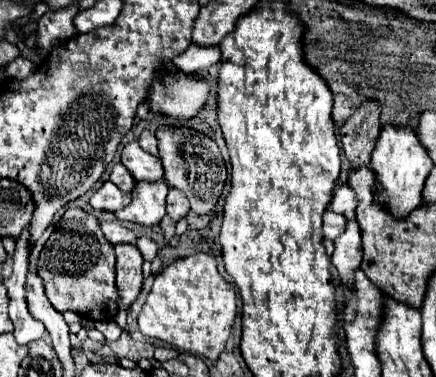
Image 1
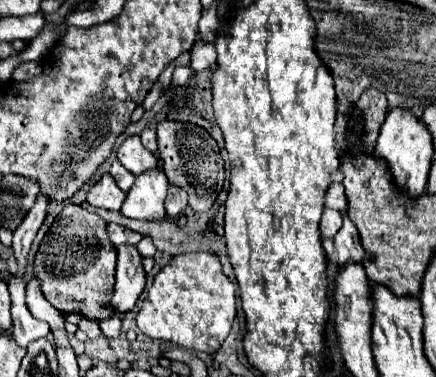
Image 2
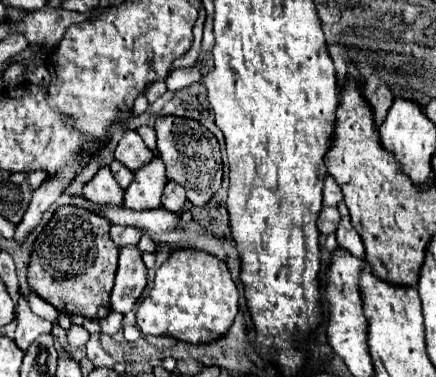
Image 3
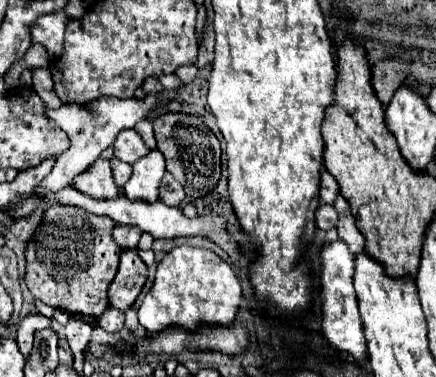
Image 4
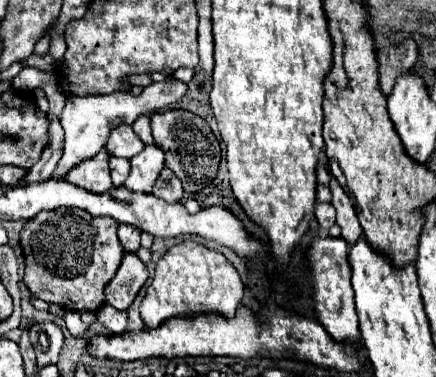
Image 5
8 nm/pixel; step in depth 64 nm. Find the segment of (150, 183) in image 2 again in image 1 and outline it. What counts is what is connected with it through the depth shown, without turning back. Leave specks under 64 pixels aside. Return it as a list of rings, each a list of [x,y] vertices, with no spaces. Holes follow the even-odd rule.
[[[162,180],[160,184],[140,184],[132,192],[132,204],[128,208],[116,210],[114,216],[118,220],[136,222],[142,226],[156,226],[166,214],[166,194],[168,186]]]

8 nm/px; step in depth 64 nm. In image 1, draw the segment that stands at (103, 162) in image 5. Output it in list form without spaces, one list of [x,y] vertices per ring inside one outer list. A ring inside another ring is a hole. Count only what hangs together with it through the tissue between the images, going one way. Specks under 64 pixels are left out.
[[[110,180],[104,182],[90,198],[90,206],[94,210],[108,210],[108,212],[120,210],[120,208],[128,206],[130,202],[132,202],[132,194],[120,192]]]

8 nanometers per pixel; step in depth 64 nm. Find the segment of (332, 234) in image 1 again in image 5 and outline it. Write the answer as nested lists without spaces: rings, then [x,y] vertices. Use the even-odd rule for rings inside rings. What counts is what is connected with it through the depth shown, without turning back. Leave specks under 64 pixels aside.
[[[318,204],[316,206],[316,220],[322,228],[330,228],[336,222],[336,210],[332,208],[332,204]]]

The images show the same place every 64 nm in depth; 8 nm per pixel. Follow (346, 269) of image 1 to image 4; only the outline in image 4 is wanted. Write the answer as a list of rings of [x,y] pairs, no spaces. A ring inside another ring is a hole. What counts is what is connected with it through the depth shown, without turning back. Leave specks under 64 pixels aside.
[[[338,196],[334,208],[340,214],[340,220],[338,220],[338,226],[336,226],[340,240],[348,244],[352,254],[362,254],[364,252],[364,238],[362,238],[362,234],[356,228],[356,220],[352,220],[350,204],[344,200],[344,196]]]

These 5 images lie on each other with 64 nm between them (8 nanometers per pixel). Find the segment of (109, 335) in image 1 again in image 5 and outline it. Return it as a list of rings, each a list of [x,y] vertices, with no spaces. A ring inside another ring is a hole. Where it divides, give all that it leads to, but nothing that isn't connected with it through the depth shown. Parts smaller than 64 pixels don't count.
[[[106,304],[106,308],[100,308],[100,312],[96,312],[96,318],[112,332],[112,334],[122,334],[126,330],[126,312],[116,310],[112,306]]]

